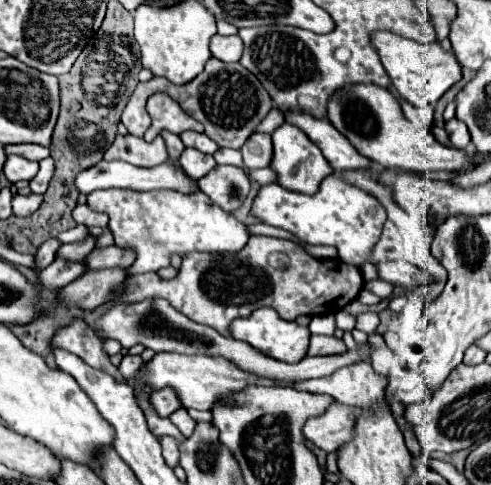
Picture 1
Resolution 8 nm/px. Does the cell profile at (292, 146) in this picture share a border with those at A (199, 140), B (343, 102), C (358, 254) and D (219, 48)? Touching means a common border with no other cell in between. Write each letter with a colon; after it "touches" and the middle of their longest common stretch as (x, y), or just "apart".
A: apart
B: apart
C: touches (301, 192)
D: apart

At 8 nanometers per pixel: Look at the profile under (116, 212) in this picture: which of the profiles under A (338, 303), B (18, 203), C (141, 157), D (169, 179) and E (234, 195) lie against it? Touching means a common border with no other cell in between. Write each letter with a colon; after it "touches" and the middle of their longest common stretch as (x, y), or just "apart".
A: touches (219, 252)
B: apart
C: apart
D: touches (144, 190)
E: touches (214, 202)

